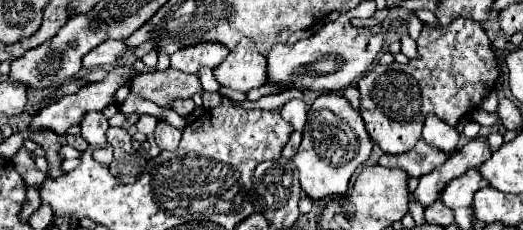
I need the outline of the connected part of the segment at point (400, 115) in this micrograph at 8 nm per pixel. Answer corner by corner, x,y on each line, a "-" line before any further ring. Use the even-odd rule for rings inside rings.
469,18
455,20
443,28
431,28
431,26
423,24
423,30
417,40
417,50
419,50
419,56
411,58
409,64
405,64
405,66
401,66
397,62
377,64
371,72
363,74
357,84
357,88
361,92
361,116
365,120
367,132
385,154
409,152
419,142
421,128
429,114
439,116
449,126
455,126
461,118
465,118
467,114
471,114
473,110
479,108
483,98
487,98
493,92
495,82
501,74
495,52
491,48
491,42
489,42
485,30
479,26
479,22
469,20

